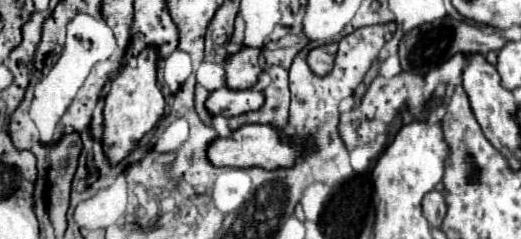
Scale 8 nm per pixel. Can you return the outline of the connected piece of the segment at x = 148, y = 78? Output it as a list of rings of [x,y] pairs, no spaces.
[[[148,46],[136,56],[136,68],[124,68],[124,72],[112,82],[104,106],[104,136],[102,146],[110,164],[118,164],[136,148],[140,138],[150,132],[164,114],[164,96],[156,80],[158,48]]]

